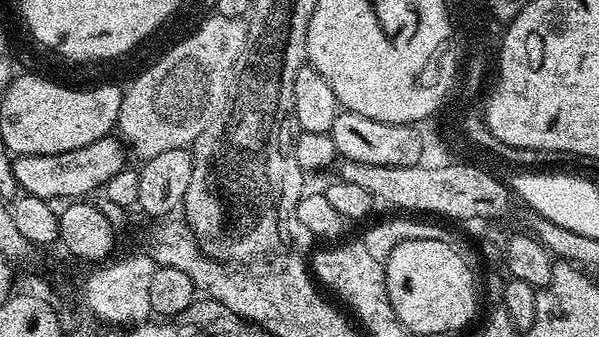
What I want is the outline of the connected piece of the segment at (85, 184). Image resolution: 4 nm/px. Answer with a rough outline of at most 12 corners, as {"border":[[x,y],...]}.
{"border":[[107,136],[34,155],[30,193],[87,199],[125,169],[126,147]]}

